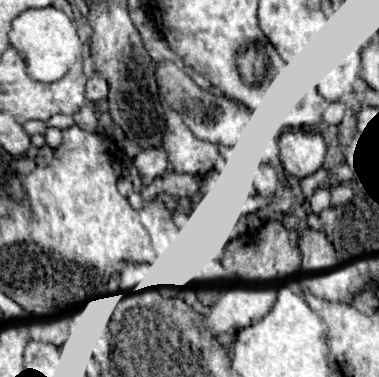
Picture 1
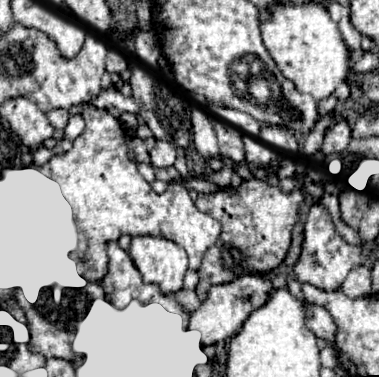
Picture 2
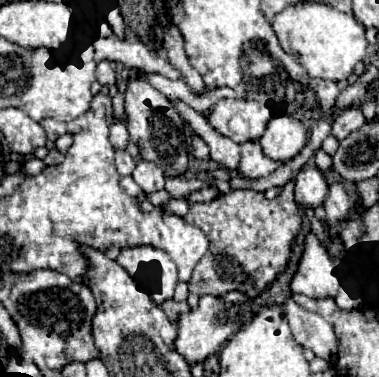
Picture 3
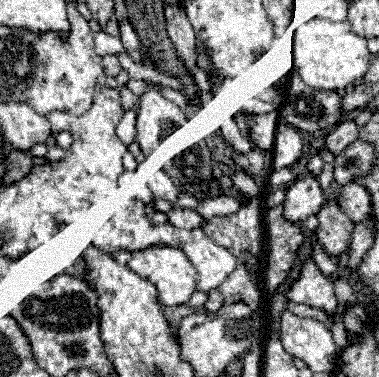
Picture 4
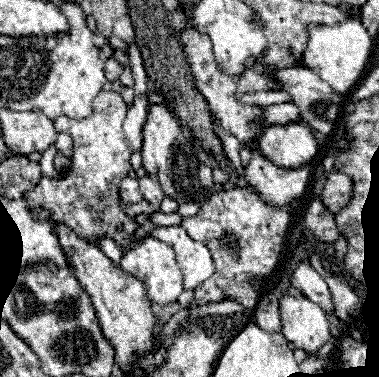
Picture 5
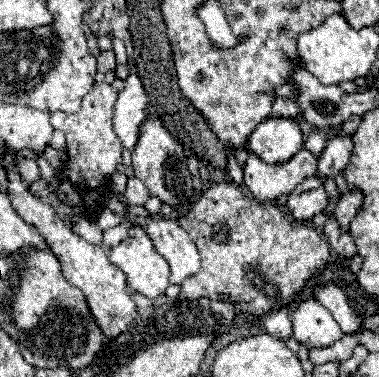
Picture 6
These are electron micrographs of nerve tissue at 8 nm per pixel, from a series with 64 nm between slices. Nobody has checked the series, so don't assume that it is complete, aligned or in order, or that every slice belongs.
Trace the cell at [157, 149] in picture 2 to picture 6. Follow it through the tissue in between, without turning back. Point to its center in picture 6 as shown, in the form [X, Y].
[136, 194]

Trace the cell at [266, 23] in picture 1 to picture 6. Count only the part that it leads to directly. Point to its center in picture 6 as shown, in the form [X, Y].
[335, 53]

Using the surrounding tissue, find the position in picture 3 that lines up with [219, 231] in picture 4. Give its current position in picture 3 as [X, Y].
[191, 220]

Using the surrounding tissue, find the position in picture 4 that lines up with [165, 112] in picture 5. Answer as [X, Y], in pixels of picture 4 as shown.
[162, 104]

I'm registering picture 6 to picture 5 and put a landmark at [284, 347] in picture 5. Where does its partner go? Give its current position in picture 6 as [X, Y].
[291, 351]

